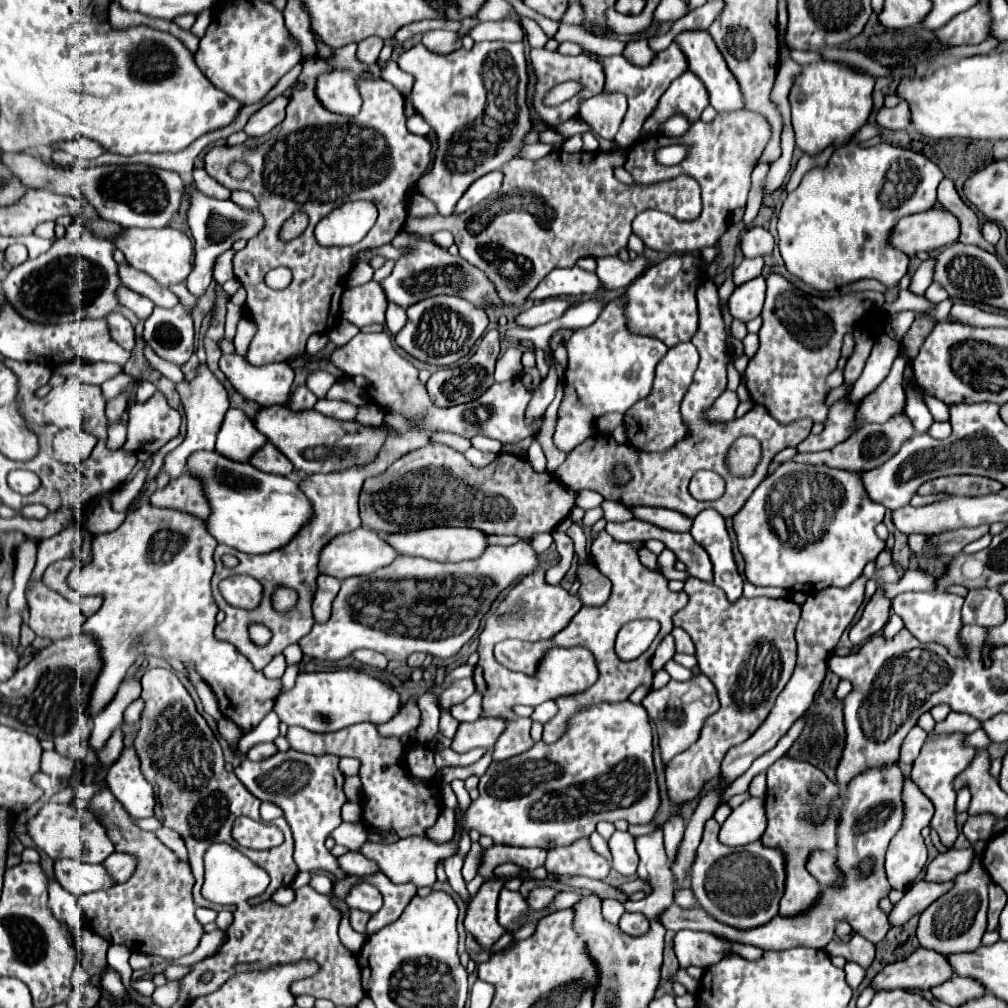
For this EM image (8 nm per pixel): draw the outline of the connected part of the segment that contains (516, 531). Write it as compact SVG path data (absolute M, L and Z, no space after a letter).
M429 443L413 453L397 459L387 471L369 477L359 495L361 521L365 527L389 535L389 533L411 533L429 527L475 527L489 535L517 535L531 543L537 533L553 533L561 521L565 521L575 507L577 491L567 489L551 473L537 473L529 461L523 461L509 453L499 457L487 467L475 467L469 459L441 443Z

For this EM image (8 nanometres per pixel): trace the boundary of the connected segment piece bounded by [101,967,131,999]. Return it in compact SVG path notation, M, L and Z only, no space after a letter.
M107 967L107 973L105 973L105 977L103 977L103 981L101 981L101 987L113 997L113 999L131 999L129 995L127 995L127 991L125 991L125 985L121 983L121 975L117 973L117 971L113 971L111 967Z

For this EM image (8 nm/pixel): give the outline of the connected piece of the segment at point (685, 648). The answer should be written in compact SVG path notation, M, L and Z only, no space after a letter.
M673 629L671 635L675 637L675 647L677 647L677 653L689 653L689 655L695 655L695 645L691 641L691 637L683 631L683 629Z

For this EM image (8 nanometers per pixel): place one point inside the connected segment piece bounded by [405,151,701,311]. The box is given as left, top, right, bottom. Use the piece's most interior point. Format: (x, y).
(580, 210)

